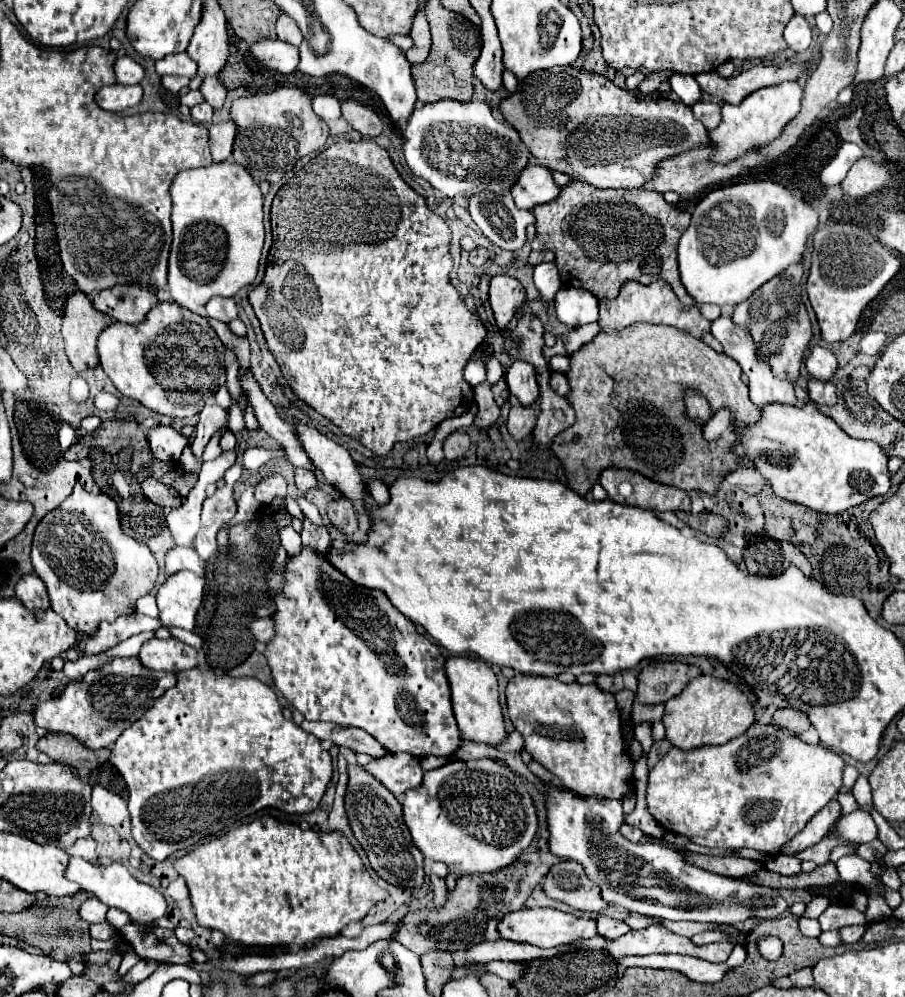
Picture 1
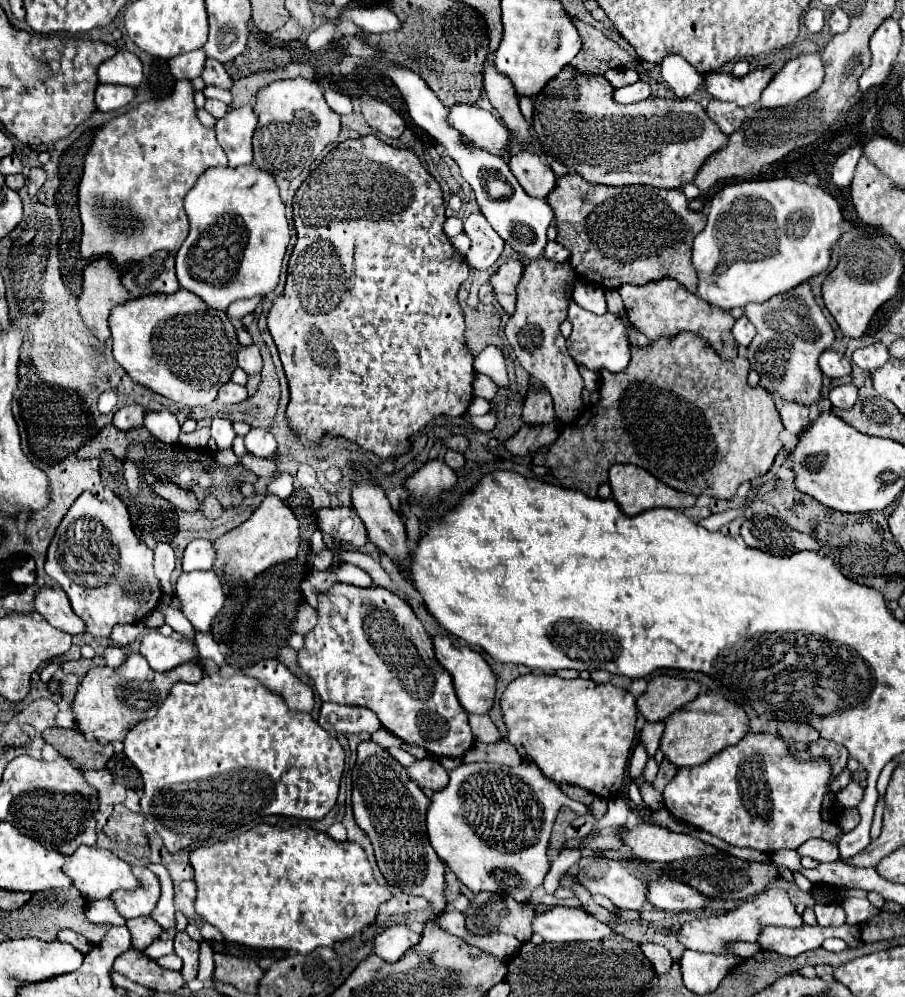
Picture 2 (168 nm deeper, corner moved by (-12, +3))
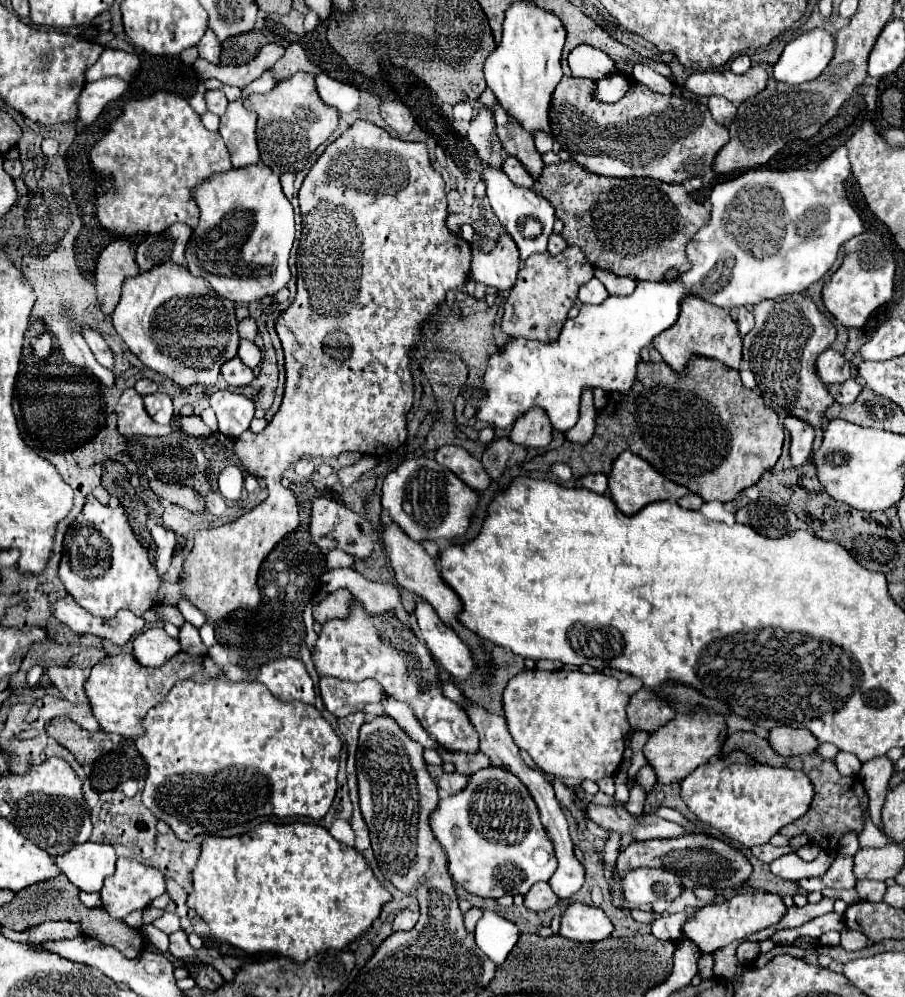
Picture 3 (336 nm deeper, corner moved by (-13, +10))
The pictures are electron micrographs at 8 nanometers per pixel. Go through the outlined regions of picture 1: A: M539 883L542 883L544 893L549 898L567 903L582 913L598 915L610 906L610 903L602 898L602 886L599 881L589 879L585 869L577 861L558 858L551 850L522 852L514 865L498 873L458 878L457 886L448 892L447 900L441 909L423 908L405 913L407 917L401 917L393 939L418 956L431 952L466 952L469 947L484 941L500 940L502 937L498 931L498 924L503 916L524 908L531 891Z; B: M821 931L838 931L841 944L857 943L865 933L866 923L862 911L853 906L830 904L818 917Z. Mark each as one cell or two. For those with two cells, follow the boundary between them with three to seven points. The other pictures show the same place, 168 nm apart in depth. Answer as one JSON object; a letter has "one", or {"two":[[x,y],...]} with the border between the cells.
{"A":{"two":[[564,860],[556,863],[546,873],[542,878],[542,883]]},"B":{"two":[[864,923],[846,925],[837,930]]}}

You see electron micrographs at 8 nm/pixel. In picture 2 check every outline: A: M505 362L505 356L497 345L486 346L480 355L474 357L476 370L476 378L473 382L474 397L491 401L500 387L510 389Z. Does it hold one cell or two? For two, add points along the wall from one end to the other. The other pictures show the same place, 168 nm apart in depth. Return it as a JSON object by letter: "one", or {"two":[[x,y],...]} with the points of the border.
{"A":{"two":[[476,373],[486,375],[499,387]]}}

